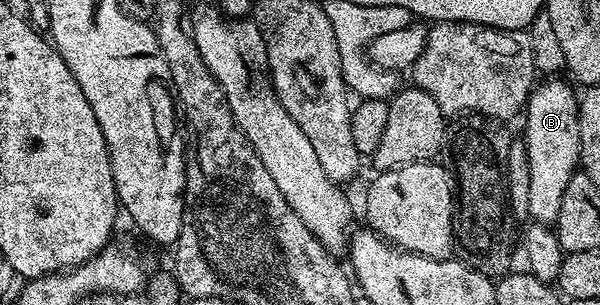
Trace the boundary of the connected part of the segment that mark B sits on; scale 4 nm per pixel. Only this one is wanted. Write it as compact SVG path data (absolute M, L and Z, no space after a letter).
M553 76L545 82L536 87L533 93L529 96L529 101L524 103L523 112L525 112L525 133L523 133L523 139L527 148L528 163L531 168L531 188L528 189L528 203L530 204L529 218L535 222L544 222L546 224L556 223L557 217L559 216L559 208L563 205L563 192L567 189L567 184L571 180L573 174L578 173L581 164L581 133L579 132L579 112L577 111L579 105L579 94L578 91L573 91L574 87L570 85L568 81L564 82L564 77Z

